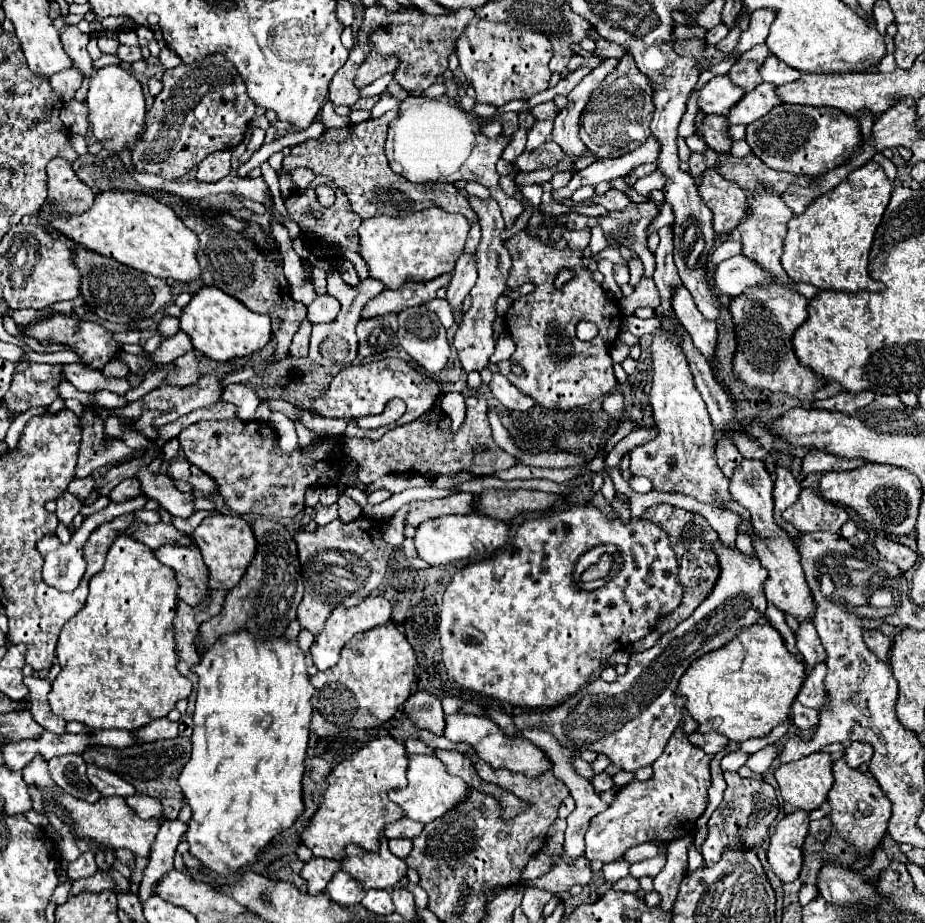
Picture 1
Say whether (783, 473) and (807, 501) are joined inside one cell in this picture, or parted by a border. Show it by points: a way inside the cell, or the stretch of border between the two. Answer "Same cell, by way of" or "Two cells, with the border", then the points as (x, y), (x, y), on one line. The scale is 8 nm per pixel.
Two cells, with the border (801, 533), (791, 522), (788, 522), (782, 516), (782, 512), (798, 499), (803, 489)

